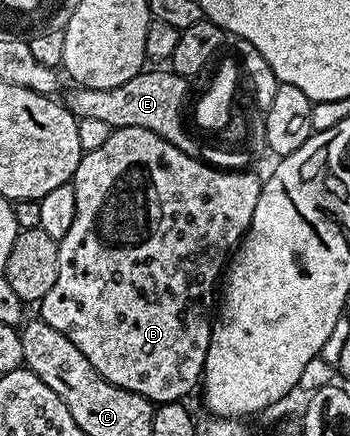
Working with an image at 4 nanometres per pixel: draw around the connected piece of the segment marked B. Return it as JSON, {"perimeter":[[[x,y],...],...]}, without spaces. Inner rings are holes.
{"perimeter":[[[111,129],[108,141],[102,147],[83,153],[74,173],[72,185],[76,192],[76,220],[72,220],[72,228],[68,228],[68,236],[64,236],[59,241],[60,272],[56,272],[56,284],[52,284],[48,296],[44,296],[41,300],[42,321],[56,328],[56,332],[64,332],[64,336],[68,336],[68,340],[72,340],[72,344],[76,344],[76,348],[80,348],[80,352],[88,356],[88,364],[92,364],[92,368],[96,368],[96,372],[100,372],[100,376],[104,376],[104,380],[111,382],[113,386],[119,386],[128,392],[143,394],[148,401],[155,404],[181,402],[187,397],[185,394],[190,394],[193,390],[195,393],[206,369],[212,307],[216,302],[216,287],[219,285],[220,275],[232,251],[241,243],[242,235],[250,227],[252,212],[256,212],[256,200],[260,200],[263,179],[246,173],[242,170],[207,166],[205,162],[199,162],[197,158],[180,152],[180,148],[156,136],[156,132],[151,130]]]}

